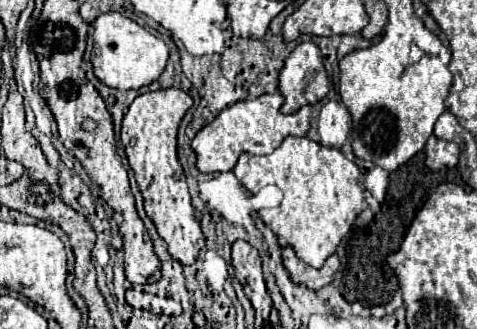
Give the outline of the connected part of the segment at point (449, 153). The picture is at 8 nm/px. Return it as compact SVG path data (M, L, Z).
M431 136L425 144L425 166L429 170L441 170L441 168L453 168L459 160L459 146L449 140L441 140Z

